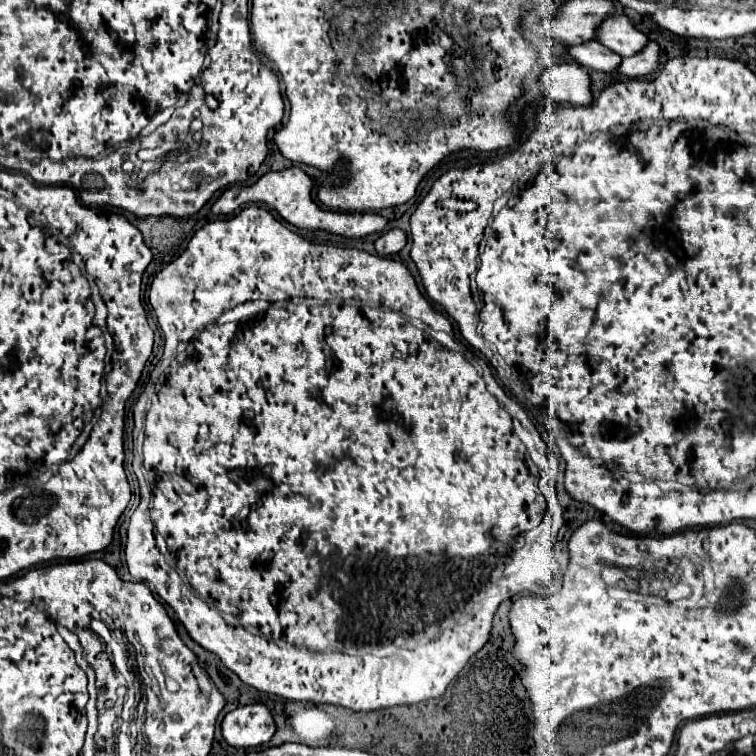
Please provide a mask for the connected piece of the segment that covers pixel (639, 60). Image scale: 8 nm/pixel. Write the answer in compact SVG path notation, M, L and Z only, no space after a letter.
M650 41L640 53L636 53L636 57L622 59L622 65L618 71L632 79L642 79L652 75L658 69L658 59L660 59L660 47L658 43Z

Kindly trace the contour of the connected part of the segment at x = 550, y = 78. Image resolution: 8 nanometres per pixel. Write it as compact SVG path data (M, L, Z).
M578 63L552 65L542 73L542 87L546 95L558 105L590 105L592 89L588 69Z

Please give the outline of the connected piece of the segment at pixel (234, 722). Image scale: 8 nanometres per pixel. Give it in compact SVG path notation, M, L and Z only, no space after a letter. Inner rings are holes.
M246 705L228 713L222 721L222 735L234 747L260 747L272 739L276 723L266 705Z

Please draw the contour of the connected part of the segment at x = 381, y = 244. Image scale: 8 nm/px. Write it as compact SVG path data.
M390 229L390 231L382 233L382 235L376 239L376 243L374 243L376 253L378 253L380 257L394 255L394 253L398 253L404 245L406 245L406 233L400 231L400 229Z

